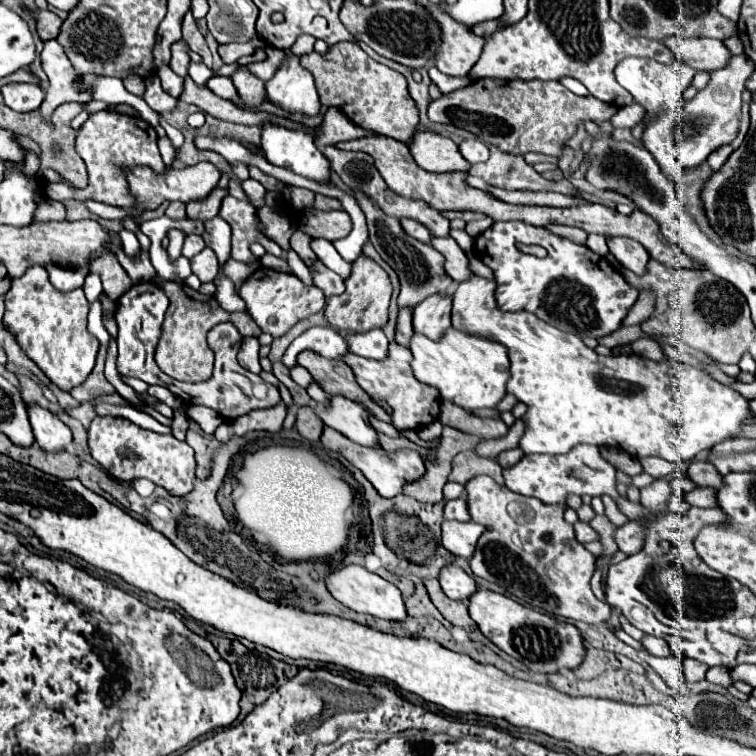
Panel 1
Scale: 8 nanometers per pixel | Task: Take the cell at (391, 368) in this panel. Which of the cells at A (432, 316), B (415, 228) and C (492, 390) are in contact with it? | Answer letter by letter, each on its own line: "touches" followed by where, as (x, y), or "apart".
A: apart
B: apart
C: touches (418, 380)

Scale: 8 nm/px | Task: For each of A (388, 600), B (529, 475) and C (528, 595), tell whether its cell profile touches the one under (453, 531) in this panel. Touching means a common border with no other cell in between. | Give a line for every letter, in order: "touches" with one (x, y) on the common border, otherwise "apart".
A: apart
B: apart
C: touches (479, 537)

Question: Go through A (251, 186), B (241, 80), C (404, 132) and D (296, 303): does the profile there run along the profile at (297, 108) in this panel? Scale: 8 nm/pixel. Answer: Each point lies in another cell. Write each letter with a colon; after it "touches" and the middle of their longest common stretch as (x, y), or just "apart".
A: apart
B: touches (265, 90)
C: touches (313, 79)
D: apart

